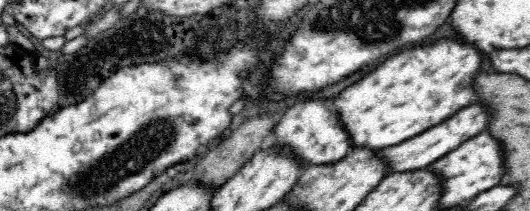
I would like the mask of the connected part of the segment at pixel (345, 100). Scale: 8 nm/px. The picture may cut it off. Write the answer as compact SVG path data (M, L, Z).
M443 38L439 44L405 50L385 60L383 64L378 64L363 80L345 88L335 98L333 106L339 112L347 132L351 134L353 146L369 146L369 149L381 150L413 138L415 134L421 134L465 109L467 104L473 104L475 102L475 98L471 100L471 96L475 96L473 78L476 77L475 74L481 74L481 64L483 64L483 52L479 52L475 44Z

